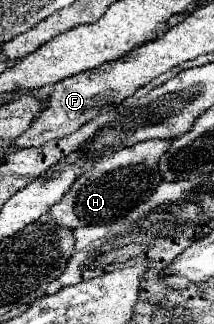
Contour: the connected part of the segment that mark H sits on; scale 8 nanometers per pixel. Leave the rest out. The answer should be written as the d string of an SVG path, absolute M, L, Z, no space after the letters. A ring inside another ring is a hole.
M145 141L143 145L133 145L131 149L119 149L111 153L111 157L103 157L103 161L95 161L77 181L71 185L71 189L65 193L63 201L55 203L47 217L53 219L59 227L77 229L85 225L111 225L119 219L123 219L129 211L139 207L143 201L149 199L149 195L155 191L155 177L157 183L161 181L157 161L167 151L167 145L171 141ZM119 167L119 175L115 177L101 177L105 173L113 173L113 169Z

